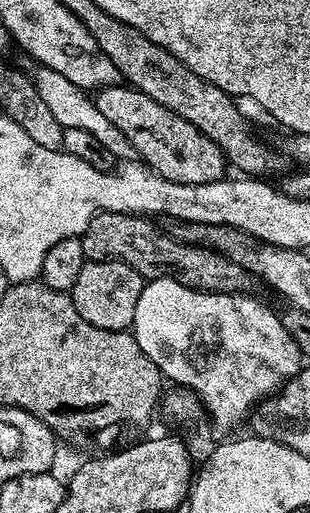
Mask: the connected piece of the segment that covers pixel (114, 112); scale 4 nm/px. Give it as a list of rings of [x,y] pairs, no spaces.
[[[121,83],[107,85],[105,89],[99,90],[94,100],[98,111],[102,111],[102,115],[106,115],[106,119],[110,119],[110,123],[114,123],[114,127],[118,127],[122,135],[126,135],[126,139],[132,145],[133,154],[149,169],[162,175],[162,179],[170,179],[174,183],[214,183],[225,176],[226,158],[218,143],[214,143],[205,133],[198,131],[194,123],[182,119],[182,115],[174,115],[174,111],[162,107],[162,103],[154,103],[150,95],[142,95],[142,91],[132,88],[127,83]]]

